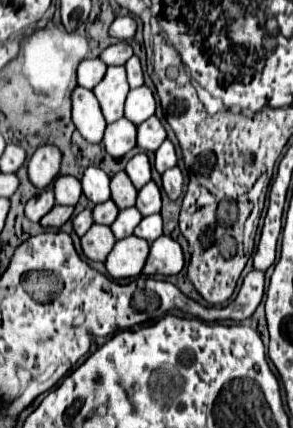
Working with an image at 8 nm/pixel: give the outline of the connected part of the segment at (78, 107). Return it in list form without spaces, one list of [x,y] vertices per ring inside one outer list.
[[[75,87],[71,95],[71,105],[73,105],[71,119],[73,119],[75,129],[81,133],[81,137],[85,137],[85,141],[99,143],[107,123],[103,119],[103,113],[93,93],[89,89]]]

